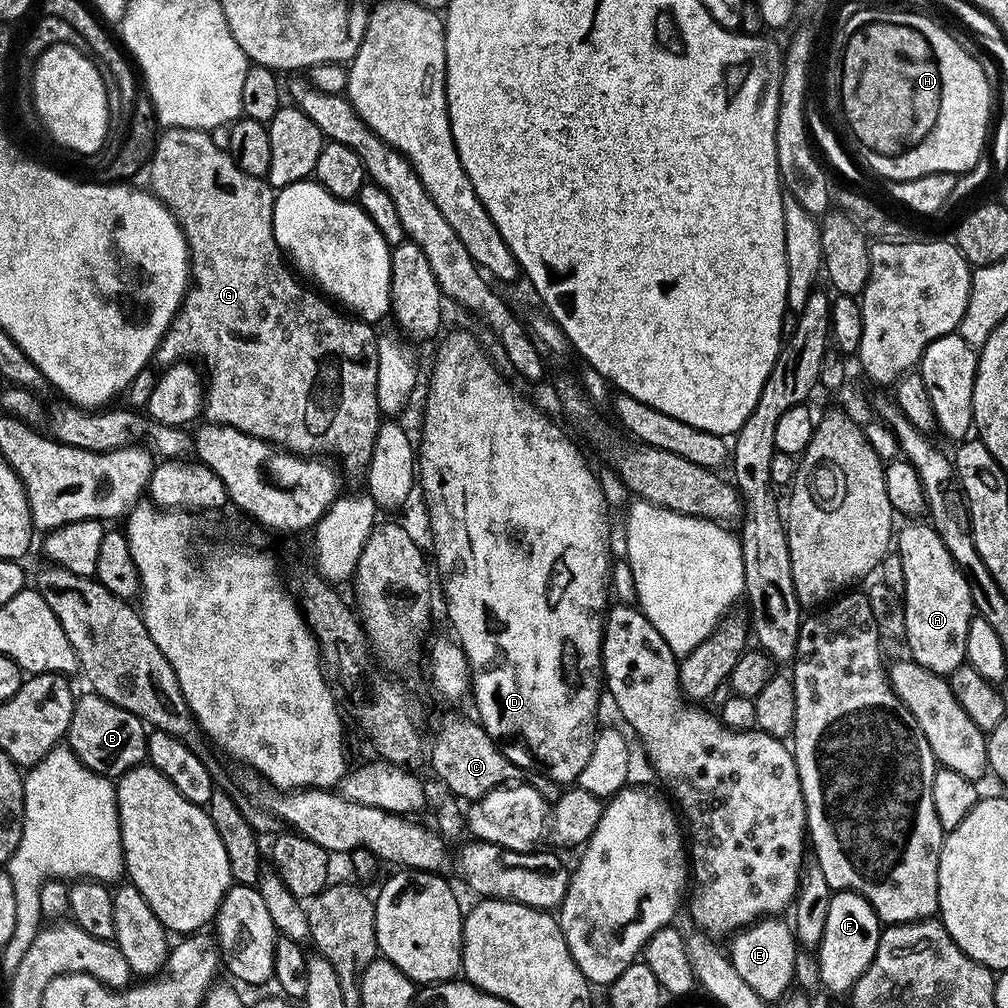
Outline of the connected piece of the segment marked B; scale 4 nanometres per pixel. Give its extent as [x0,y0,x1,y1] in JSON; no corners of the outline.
[67,690,149,778]

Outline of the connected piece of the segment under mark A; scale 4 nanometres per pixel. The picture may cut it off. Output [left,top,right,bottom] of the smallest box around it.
[894,522,974,677]

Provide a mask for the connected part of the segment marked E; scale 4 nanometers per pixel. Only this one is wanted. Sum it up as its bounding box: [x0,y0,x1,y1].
[730,918,798,1001]

